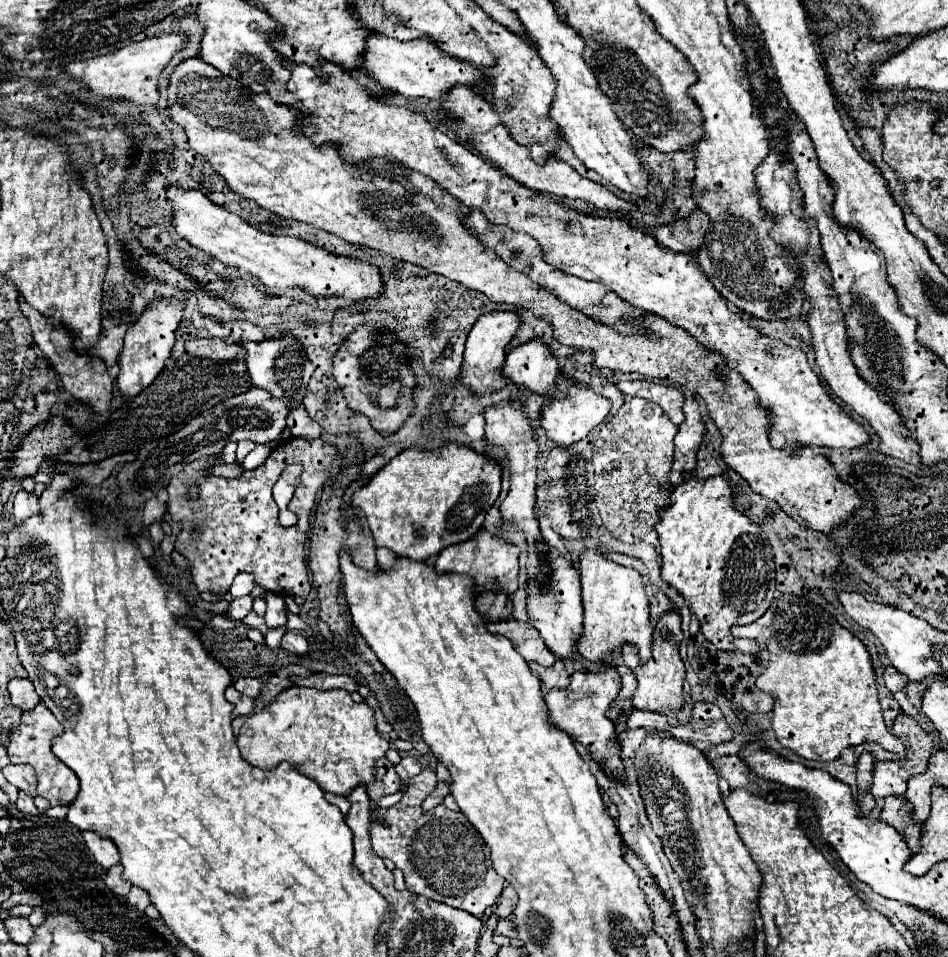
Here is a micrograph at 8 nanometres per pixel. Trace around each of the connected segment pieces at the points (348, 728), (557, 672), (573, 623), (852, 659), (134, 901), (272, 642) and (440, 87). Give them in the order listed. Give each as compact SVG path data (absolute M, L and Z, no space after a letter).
M292 686L278 694L278 698L264 712L248 716L238 736L238 748L242 758L256 768L274 768L280 762L290 762L300 768L300 772L314 778L324 792L348 796L358 786L366 788L378 782L378 776L374 774L376 762L386 756L390 742L376 732L374 712L366 704L354 702L350 692Z
M556 660L556 662L554 662L552 666L548 666L548 668L544 668L544 666L540 666L540 664L528 664L528 666L530 666L530 670L540 678L544 692L548 692L548 690L552 690L552 688L564 690L564 688L568 686L568 682L570 682L570 674L568 674L568 670L566 670L566 664L560 662L560 660Z
M536 546L534 552L546 558L552 566L552 578L548 586L536 586L536 582L528 582L528 622L540 632L542 642L548 646L552 654L560 660L574 660L574 646L582 636L582 598L580 598L580 574L578 568L570 566L562 556L554 552L552 546Z
M778 594L776 600L756 622L746 626L732 626L732 636L756 640L760 648L766 648L770 652L768 668L756 680L756 686L762 692L774 696L772 728L778 742L794 754L818 762L832 762L840 758L840 752L844 748L854 748L866 742L876 742L888 752L904 752L902 740L892 736L884 726L876 694L876 680L866 646L846 628L842 628L826 610L806 600L804 596Z
M132 886L130 894L128 894L128 904L130 904L130 906L134 906L136 910L144 912L144 908L150 904L150 898L148 898L148 894L146 894L142 888Z
M282 626L282 628L268 629L265 635L265 642L267 646L274 648L274 650L280 650L280 640L282 640L284 632L286 632L286 626Z
M368 32L368 36L364 38L364 60L360 64L364 64L364 68L358 68L360 74L370 74L382 88L398 92L406 98L424 96L430 100L438 100L458 84L480 88L486 86L486 78L482 78L482 72L476 66L444 54L428 38L402 42L380 32Z

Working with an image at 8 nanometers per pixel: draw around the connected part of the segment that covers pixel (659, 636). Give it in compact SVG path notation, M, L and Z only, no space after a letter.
M668 612L664 614L656 628L654 628L654 640L652 640L652 656L646 664L640 664L636 658L636 650L632 646L626 646L622 650L622 660L624 664L634 672L638 680L636 694L632 698L634 708L638 710L648 710L648 712L664 712L666 708L672 712L678 712L684 704L682 700L682 680L684 680L684 664L678 654L678 646L682 642L682 630L680 630L680 614L678 612Z

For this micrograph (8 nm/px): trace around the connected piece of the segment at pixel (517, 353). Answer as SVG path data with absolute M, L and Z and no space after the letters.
M532 340L506 356L502 376L522 390L552 398L556 396L558 362L540 340Z

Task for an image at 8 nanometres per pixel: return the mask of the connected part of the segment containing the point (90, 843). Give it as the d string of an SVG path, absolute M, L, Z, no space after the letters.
M88 830L88 832L82 832L82 836L84 836L84 842L86 842L90 854L94 856L94 860L96 860L102 868L110 868L110 866L120 864L118 848L116 848L116 844L112 844L108 838L102 838L102 836L98 836L98 834L92 834L90 830Z

